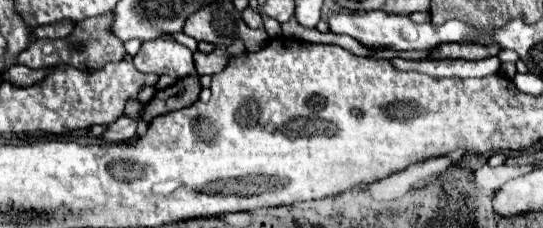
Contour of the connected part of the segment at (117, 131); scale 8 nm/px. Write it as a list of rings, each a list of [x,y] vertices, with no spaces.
[[[120,116],[110,128],[104,132],[104,138],[110,142],[126,142],[136,136],[138,122],[132,116]]]

